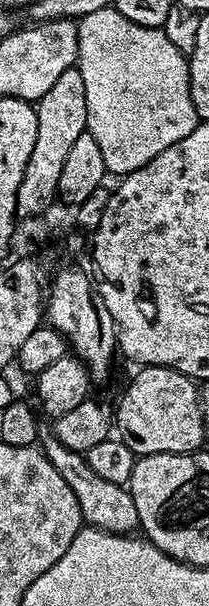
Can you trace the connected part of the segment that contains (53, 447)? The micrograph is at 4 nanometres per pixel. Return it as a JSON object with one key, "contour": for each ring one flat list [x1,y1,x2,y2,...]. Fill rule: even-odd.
{"contour":[[40,432,38,444,49,459,49,463,53,463,53,467,57,467,61,479,65,479,65,483,69,483,73,495,77,495,81,515,90,528,99,529,103,533,121,533,124,535,134,534,139,529,137,507,133,504,130,488,117,483,109,483,109,479,101,479,101,475,97,475,97,471,93,471,93,467,89,467,86,456,65,447,54,432]]}

